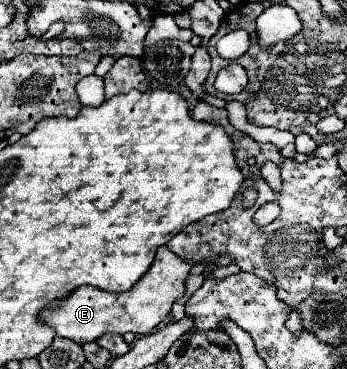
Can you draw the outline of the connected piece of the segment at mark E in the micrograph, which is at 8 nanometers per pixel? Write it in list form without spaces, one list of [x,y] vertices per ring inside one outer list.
[[[159,247],[153,265],[149,271],[127,291],[127,305],[119,303],[119,295],[107,293],[103,289],[85,285],[69,293],[65,299],[59,299],[57,305],[51,303],[39,313],[39,321],[51,327],[59,337],[73,339],[83,345],[87,341],[97,341],[105,333],[135,333],[149,335],[159,323],[163,323],[171,311],[175,299],[185,293],[185,277],[189,275],[189,265],[179,259],[169,247]]]

